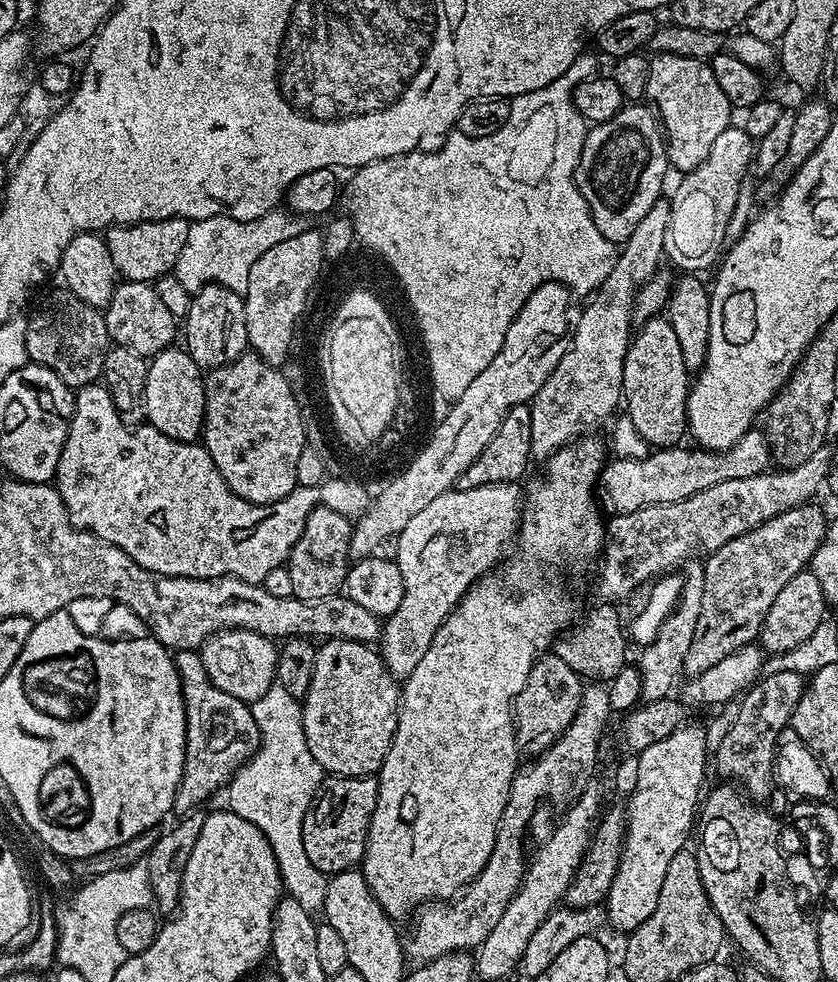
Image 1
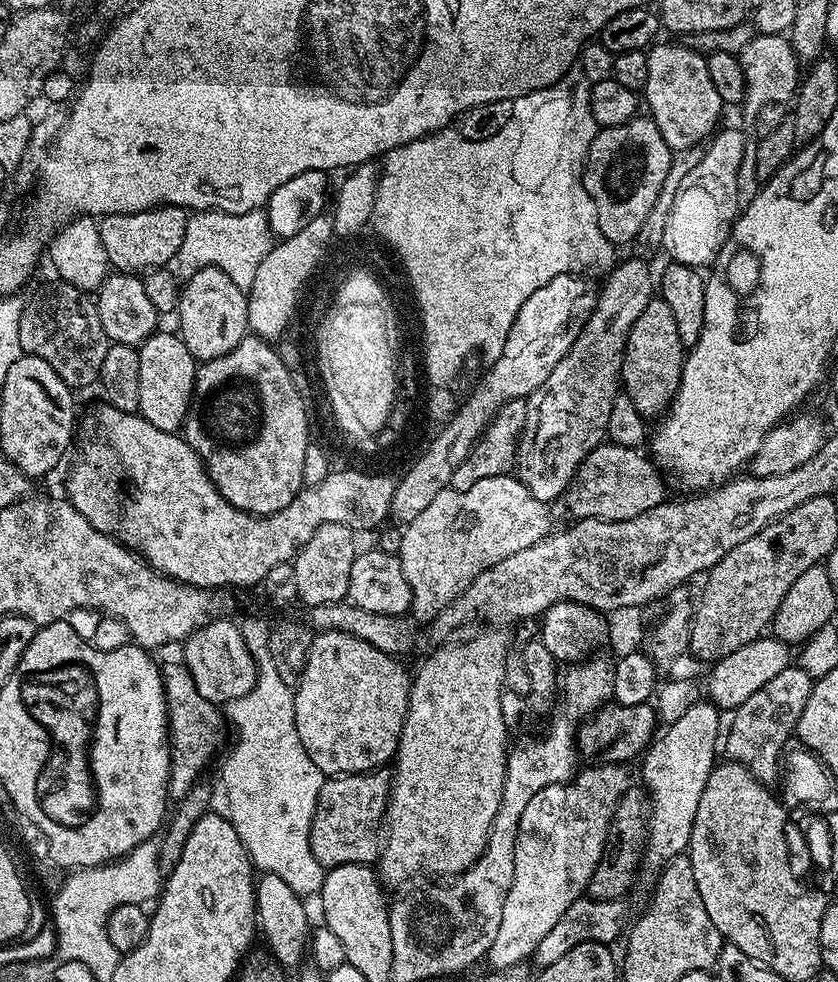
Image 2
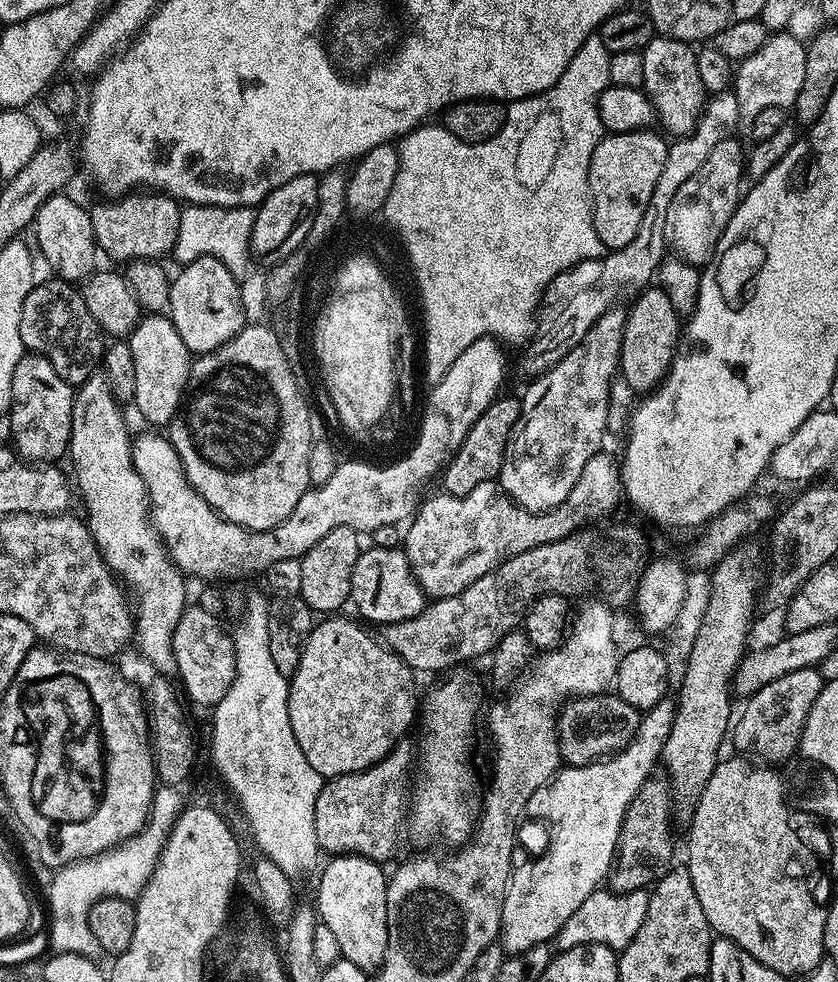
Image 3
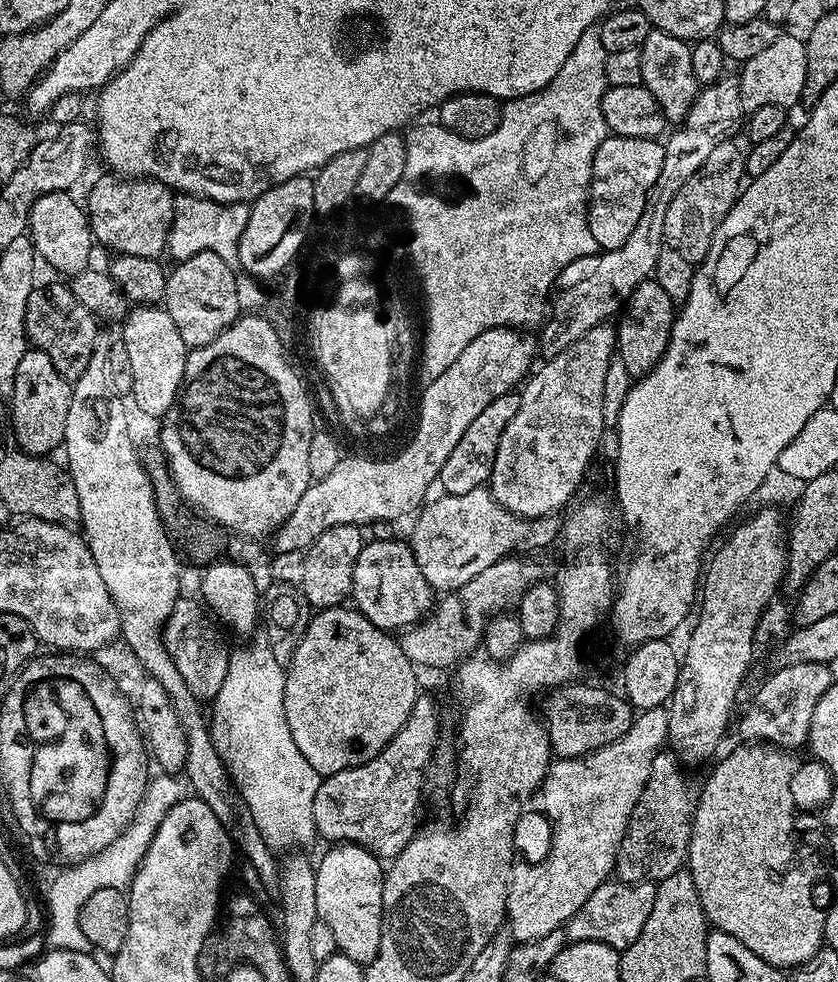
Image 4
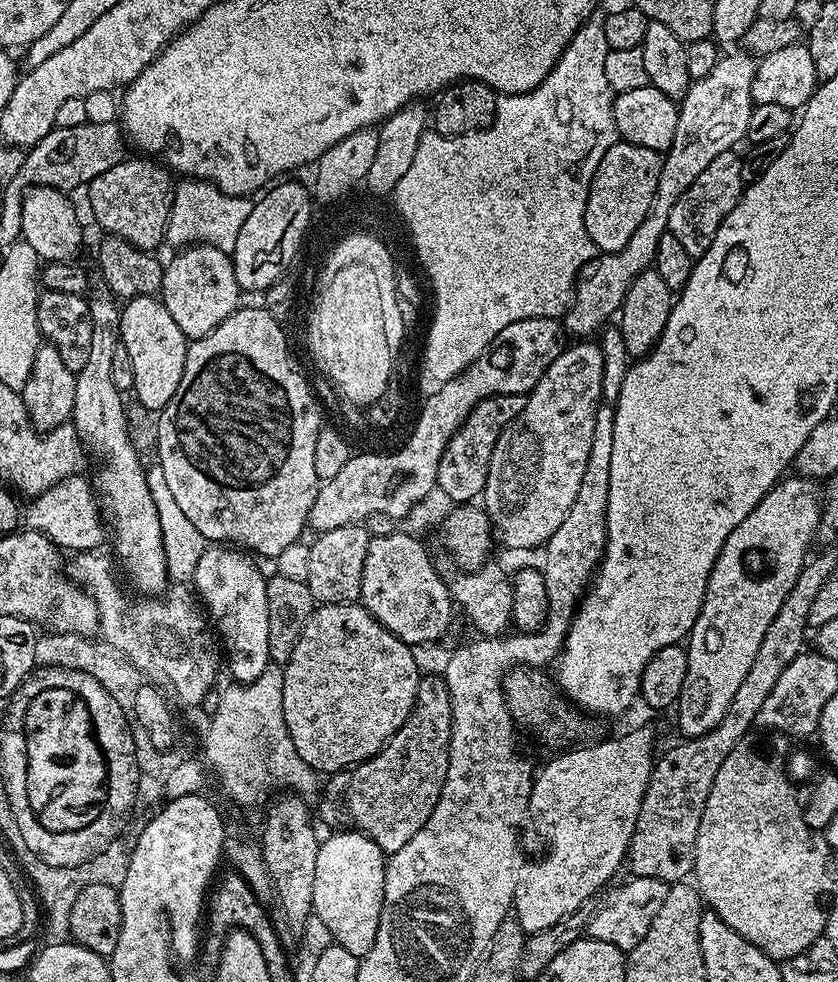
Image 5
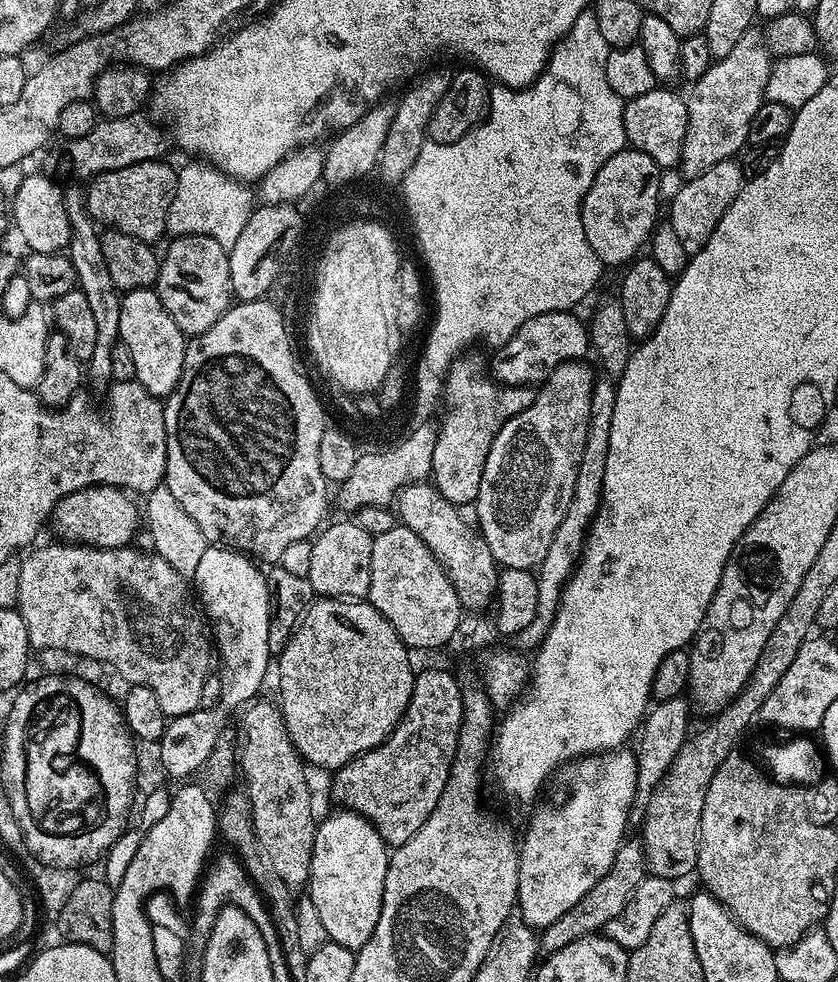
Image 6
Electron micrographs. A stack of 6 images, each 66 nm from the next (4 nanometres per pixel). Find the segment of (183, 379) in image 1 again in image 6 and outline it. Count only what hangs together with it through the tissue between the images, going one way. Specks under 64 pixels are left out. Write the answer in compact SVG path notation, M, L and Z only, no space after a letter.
M155 287L135 288L120 301L120 340L130 346L137 382L155 396L166 398L178 386L184 369L186 337L162 306Z

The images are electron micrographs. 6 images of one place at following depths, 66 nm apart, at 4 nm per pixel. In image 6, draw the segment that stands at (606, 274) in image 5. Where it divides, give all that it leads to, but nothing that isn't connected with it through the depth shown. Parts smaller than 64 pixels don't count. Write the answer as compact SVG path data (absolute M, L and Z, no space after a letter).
M750 30L738 38L738 46L734 46L726 58L710 65L706 74L702 74L702 78L691 85L692 96L687 97L686 142L682 146L678 165L681 177L697 176L718 162L733 159L748 144L750 122L754 122L758 106L766 99L764 91L766 82L770 82L774 63L765 33L756 31Z

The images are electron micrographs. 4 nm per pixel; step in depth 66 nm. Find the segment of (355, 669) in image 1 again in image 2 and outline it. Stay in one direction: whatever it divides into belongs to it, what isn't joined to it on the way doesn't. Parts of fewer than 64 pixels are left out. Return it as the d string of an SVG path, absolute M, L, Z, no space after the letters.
M321 632L313 635L304 672L294 688L294 720L306 753L325 777L375 772L395 757L412 689L410 672L396 660L399 659L393 653L378 650L370 646L370 642L362 642L362 638L354 638L354 634Z

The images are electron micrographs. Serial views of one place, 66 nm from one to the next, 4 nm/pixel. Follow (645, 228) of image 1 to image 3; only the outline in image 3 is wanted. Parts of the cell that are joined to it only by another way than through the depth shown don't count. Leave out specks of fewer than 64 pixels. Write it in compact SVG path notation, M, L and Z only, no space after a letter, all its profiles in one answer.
M613 306L586 330L581 338L557 364L547 372L535 377L520 400L520 417L500 467L498 483L507 495L521 504L527 512L545 512L558 506L574 490L574 482L582 474L582 466L605 447L604 436L609 435L606 426L606 410L610 406L610 386L620 371L622 334L626 326L627 311Z

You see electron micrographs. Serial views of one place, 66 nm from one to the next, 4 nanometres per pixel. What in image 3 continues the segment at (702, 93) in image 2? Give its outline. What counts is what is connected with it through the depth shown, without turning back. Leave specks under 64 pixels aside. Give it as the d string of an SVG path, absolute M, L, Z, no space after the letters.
M657 34L642 51L642 67L646 73L643 91L648 93L655 119L658 124L660 120L665 133L673 132L671 135L676 138L689 136L696 129L706 105L702 78L698 76L697 49L691 43Z

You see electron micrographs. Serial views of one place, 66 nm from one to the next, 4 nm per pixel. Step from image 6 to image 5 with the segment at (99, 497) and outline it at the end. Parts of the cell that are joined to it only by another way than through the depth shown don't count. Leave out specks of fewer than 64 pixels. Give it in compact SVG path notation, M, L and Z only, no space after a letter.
M77 474L67 480L59 480L50 490L41 496L29 499L28 524L29 529L43 533L55 541L58 548L76 548L77 553L90 552L99 549L99 544L106 540L106 524L102 519L102 508L93 485L84 481L83 475Z

